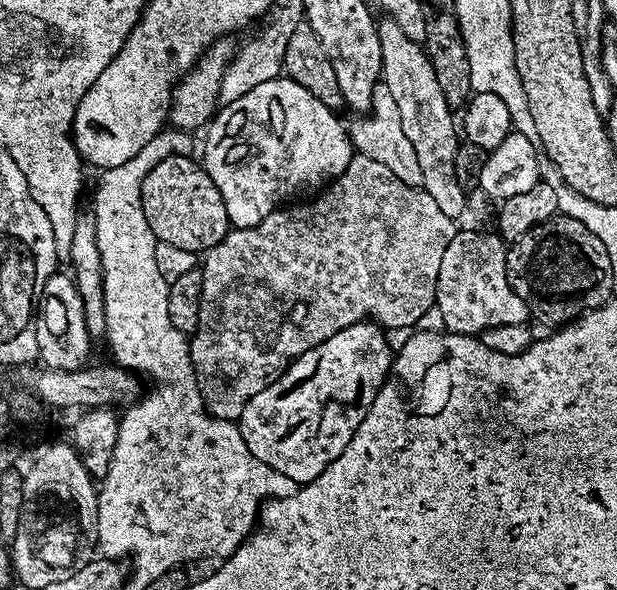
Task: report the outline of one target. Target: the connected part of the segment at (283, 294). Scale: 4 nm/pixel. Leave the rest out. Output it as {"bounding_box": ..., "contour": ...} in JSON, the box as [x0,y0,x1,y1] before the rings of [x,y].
{"bounding_box":[188,154,459,421],"contour":[[[355,154],[351,162],[347,162],[347,170],[343,170],[343,174],[339,174],[336,180],[314,196],[317,197],[307,201],[306,204],[293,202],[288,206],[279,207],[271,214],[267,214],[263,222],[250,228],[233,228],[223,238],[223,242],[219,242],[204,253],[203,263],[200,265],[202,302],[198,328],[188,337],[188,342],[193,379],[196,380],[197,389],[201,392],[201,401],[205,404],[205,411],[216,420],[240,421],[243,406],[247,406],[252,396],[259,394],[259,390],[271,386],[271,382],[278,380],[283,369],[292,364],[298,356],[327,342],[327,338],[339,334],[339,330],[368,320],[385,330],[397,327],[405,327],[409,330],[417,326],[423,314],[426,314],[427,310],[435,304],[439,265],[443,263],[443,253],[451,243],[451,238],[455,238],[459,228],[458,225],[453,225],[456,224],[454,217],[443,214],[443,210],[439,210],[431,194],[427,194],[421,188],[412,188],[399,182],[399,178],[395,178],[395,174],[387,170],[387,166],[375,162],[375,158]]]}

